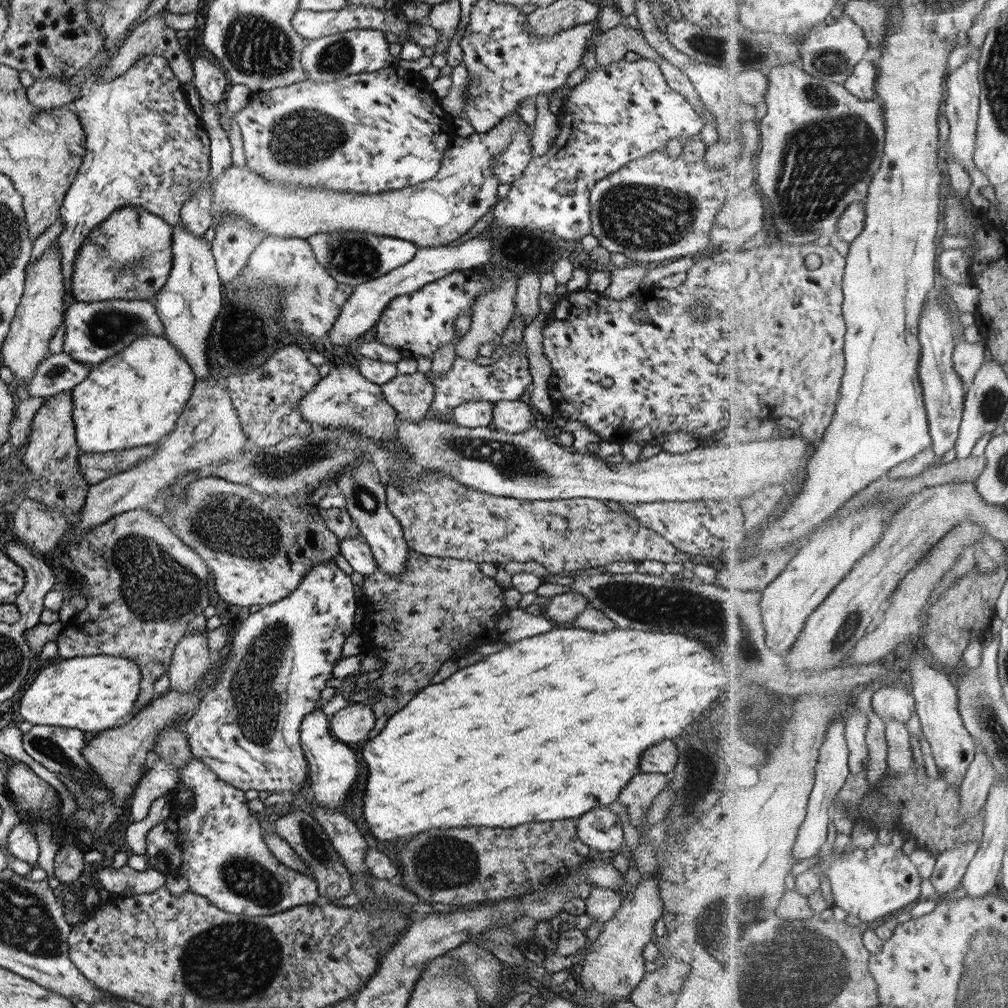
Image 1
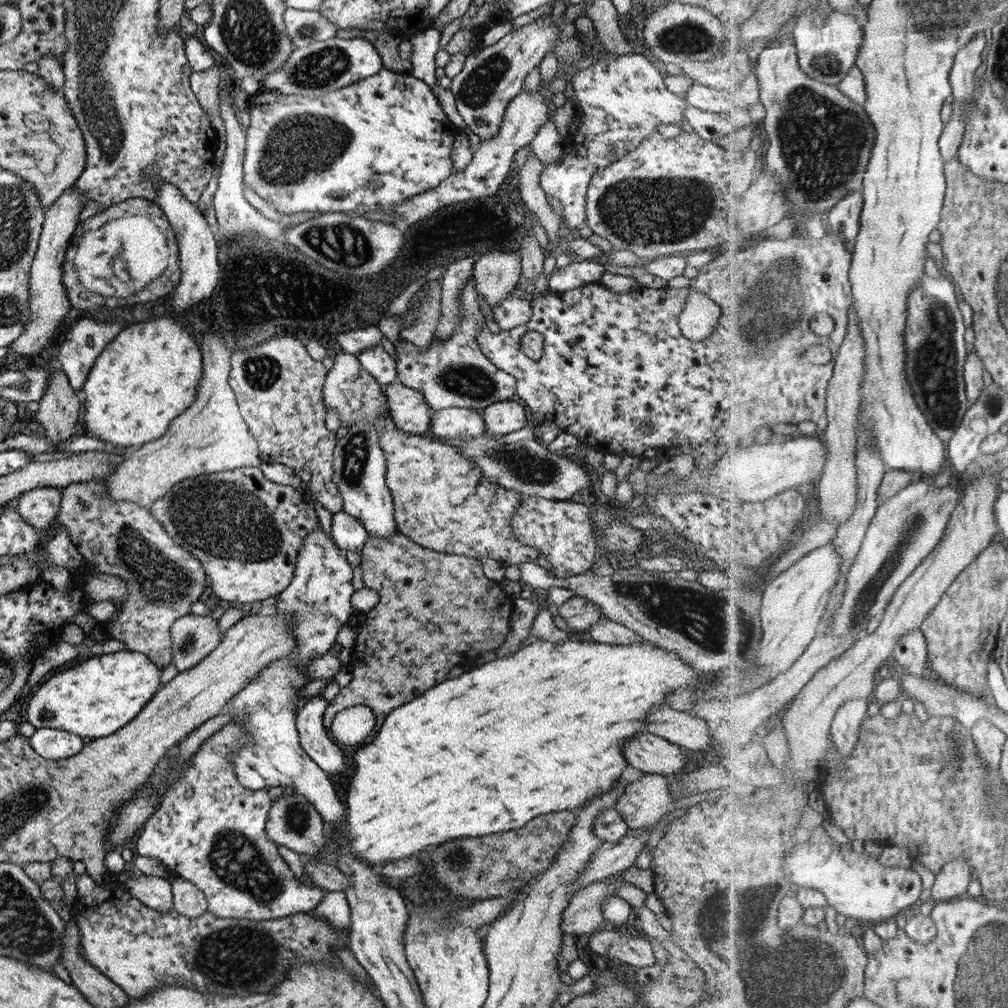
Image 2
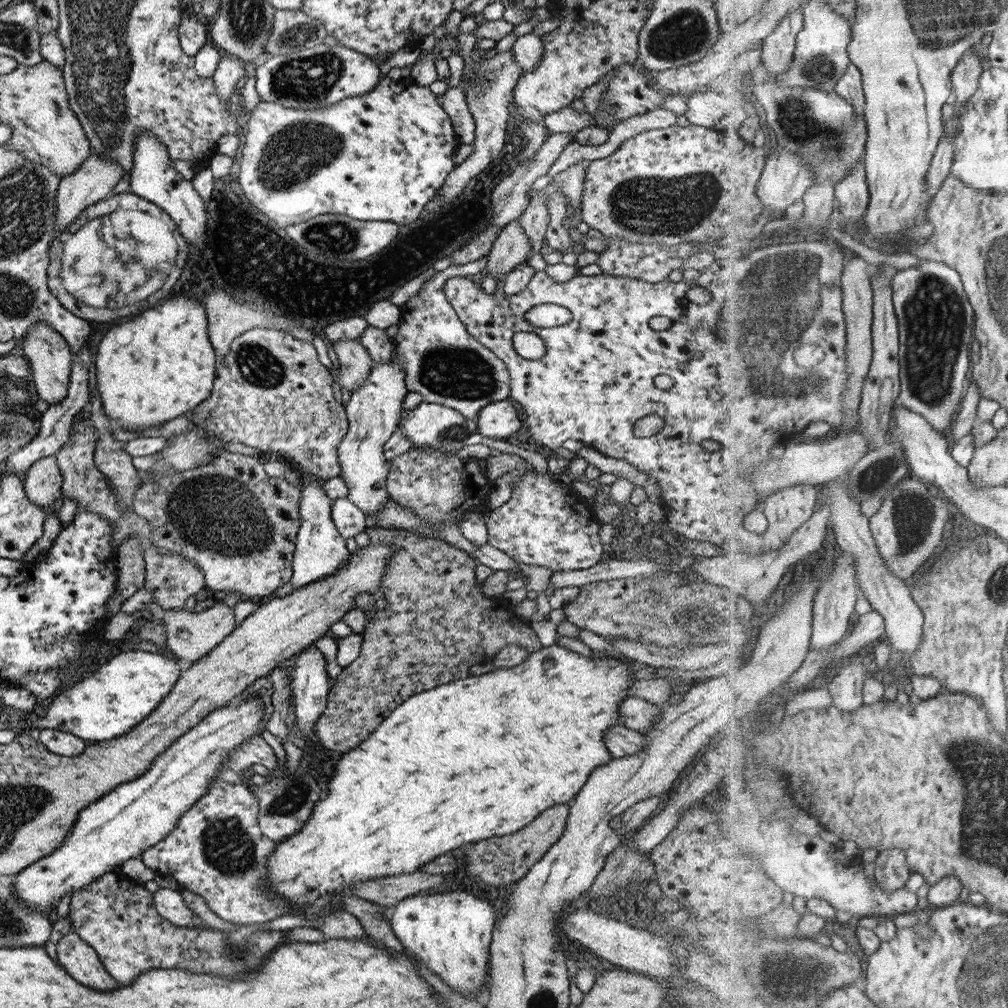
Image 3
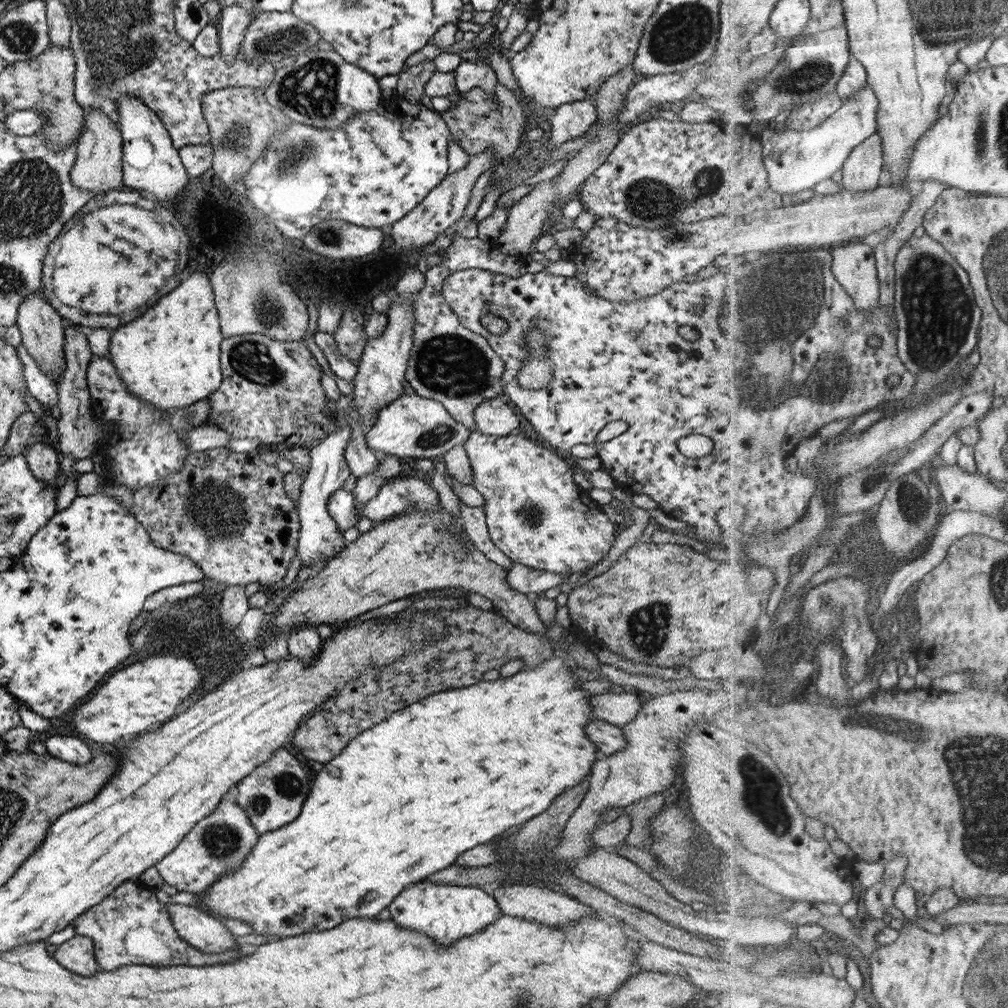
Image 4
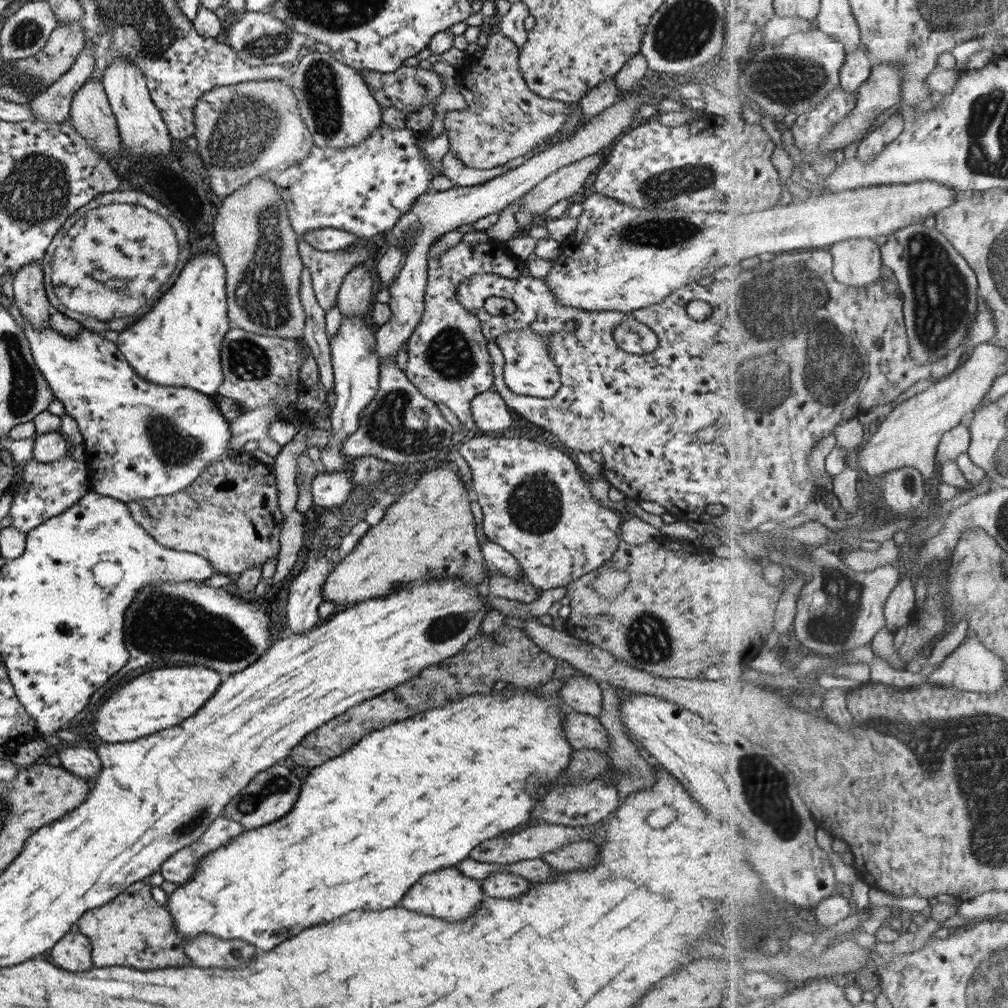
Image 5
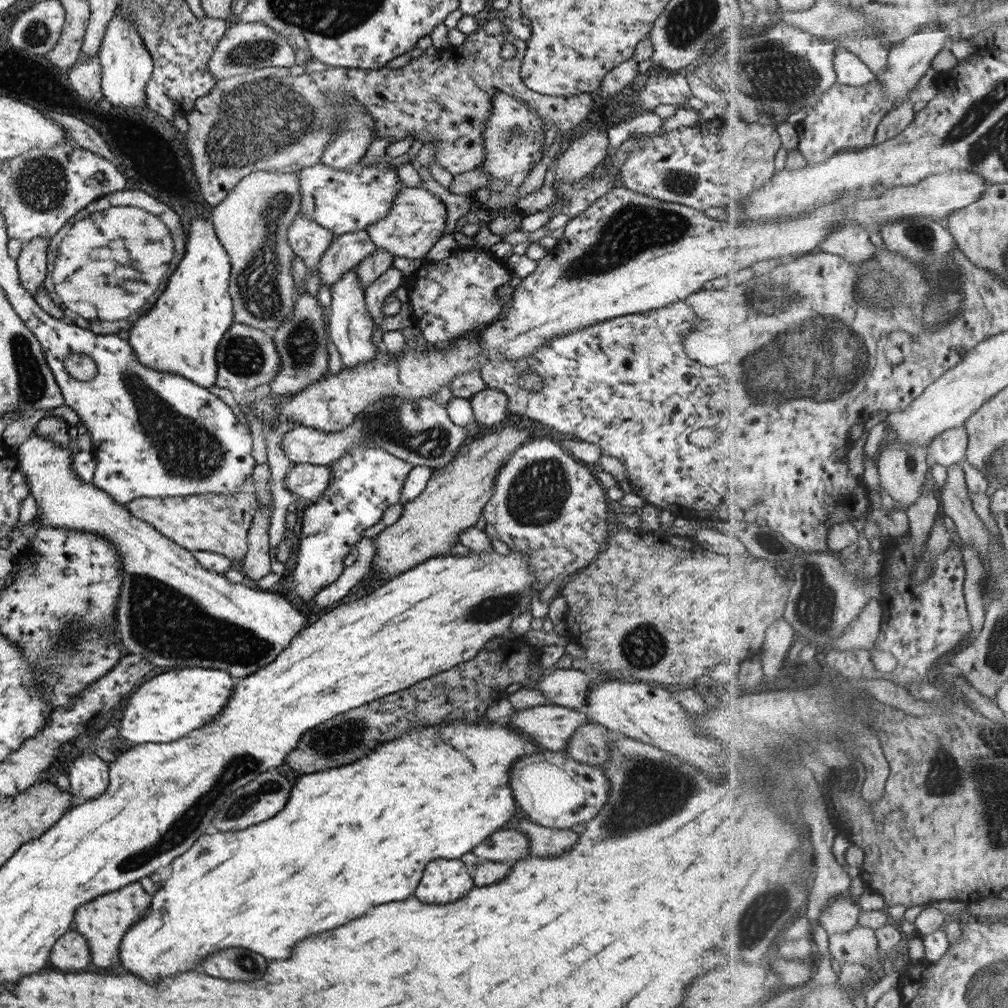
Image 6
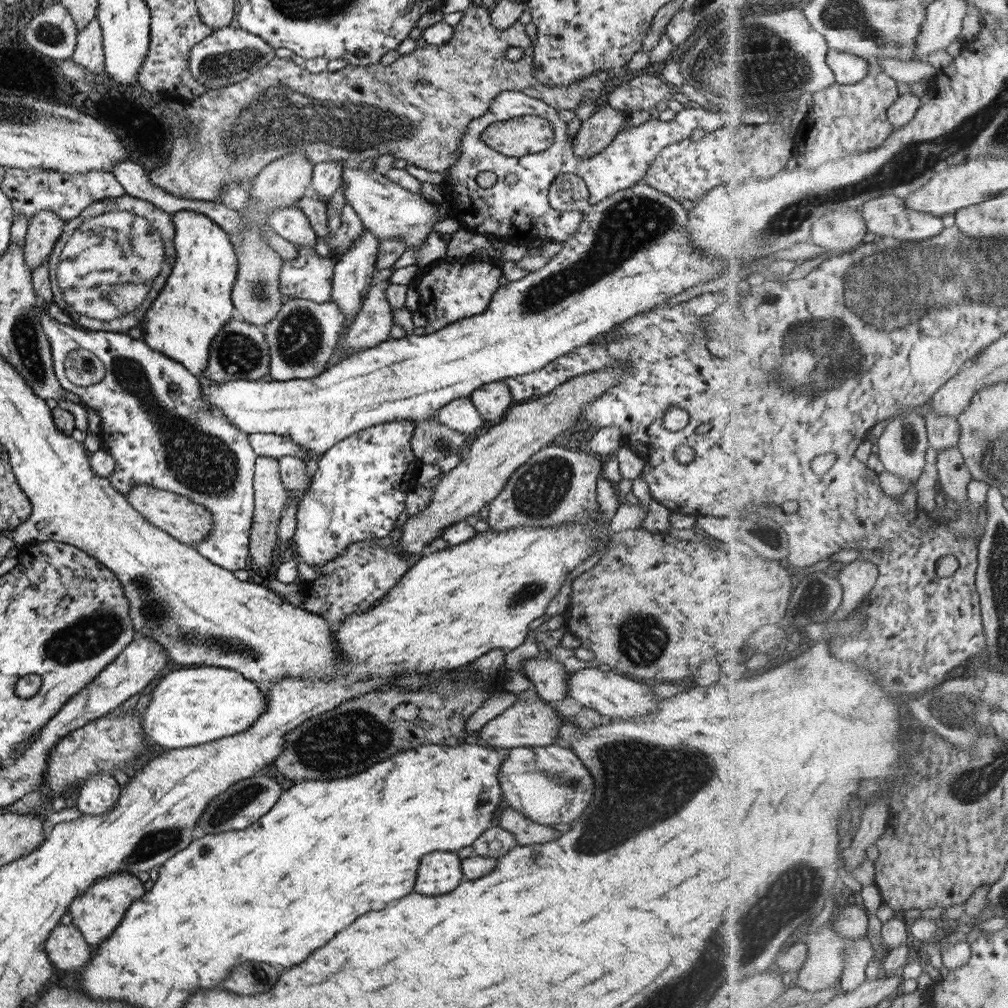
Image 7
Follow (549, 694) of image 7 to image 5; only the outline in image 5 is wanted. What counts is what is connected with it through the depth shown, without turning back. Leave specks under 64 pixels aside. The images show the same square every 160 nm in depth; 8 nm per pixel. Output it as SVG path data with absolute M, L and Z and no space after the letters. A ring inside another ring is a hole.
M569 676L556 691L557 696L570 706L573 712L598 716L602 692L598 683L587 682L586 676Z

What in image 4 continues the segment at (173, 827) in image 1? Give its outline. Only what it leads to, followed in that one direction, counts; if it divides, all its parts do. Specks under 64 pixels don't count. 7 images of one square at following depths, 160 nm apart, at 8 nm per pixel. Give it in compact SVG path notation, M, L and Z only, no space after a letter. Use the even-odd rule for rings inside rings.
M222 800L203 820L180 840L171 852L154 864L159 876L177 891L187 893L206 893L210 884L227 871L238 869L242 860L258 842L255 829L251 826L246 812L235 803Z

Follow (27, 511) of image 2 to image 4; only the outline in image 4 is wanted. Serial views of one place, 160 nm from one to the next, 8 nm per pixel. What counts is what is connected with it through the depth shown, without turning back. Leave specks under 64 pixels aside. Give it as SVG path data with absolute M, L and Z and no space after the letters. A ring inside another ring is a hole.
M34 442L24 454L28 469L47 485L55 484L57 476L62 476L59 459L57 450L45 443Z

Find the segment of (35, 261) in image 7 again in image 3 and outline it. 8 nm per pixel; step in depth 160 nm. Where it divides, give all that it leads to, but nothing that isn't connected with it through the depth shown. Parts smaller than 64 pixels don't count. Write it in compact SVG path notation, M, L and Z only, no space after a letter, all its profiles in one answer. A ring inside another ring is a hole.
M35 324L25 331L17 352L26 358L37 397L55 406L66 395L70 375L70 348L64 338L51 326Z

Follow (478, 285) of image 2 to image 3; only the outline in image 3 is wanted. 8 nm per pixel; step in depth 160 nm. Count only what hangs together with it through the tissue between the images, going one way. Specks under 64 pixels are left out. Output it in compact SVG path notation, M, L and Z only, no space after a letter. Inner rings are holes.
M519 221L508 222L492 242L483 273L489 274L495 282L503 280L513 267L525 262L530 248L530 240Z

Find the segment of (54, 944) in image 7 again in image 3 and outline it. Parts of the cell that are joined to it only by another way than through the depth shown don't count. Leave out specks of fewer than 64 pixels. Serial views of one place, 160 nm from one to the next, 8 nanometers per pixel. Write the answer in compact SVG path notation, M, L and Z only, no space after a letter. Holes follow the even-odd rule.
M69 931L57 941L56 956L58 964L79 984L99 992L117 988L95 951L74 932Z

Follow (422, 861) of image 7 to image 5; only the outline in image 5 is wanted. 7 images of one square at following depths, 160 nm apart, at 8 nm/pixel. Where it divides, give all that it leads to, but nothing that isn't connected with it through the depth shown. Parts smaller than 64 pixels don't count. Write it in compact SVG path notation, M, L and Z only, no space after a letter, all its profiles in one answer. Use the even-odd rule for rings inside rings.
M447 867L423 874L407 889L397 906L417 914L426 914L445 919L447 922L455 922L470 917L478 909L483 897L484 894L478 881L463 876L455 867Z

